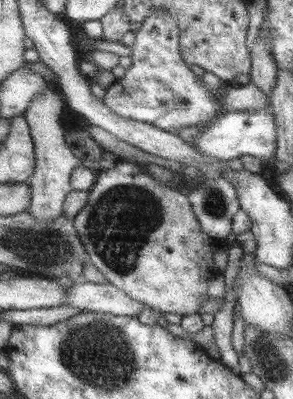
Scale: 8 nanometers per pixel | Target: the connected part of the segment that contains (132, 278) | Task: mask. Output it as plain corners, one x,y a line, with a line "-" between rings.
122,160
120,162
117,161
113,169
100,170
98,180
90,191
88,202
89,203
74,217
74,226
82,242
85,244
92,264
102,271
106,279
119,290
126,292
132,300
144,302
144,304
150,306
150,309
156,310
159,313
176,313
181,316
199,314
200,306
204,306
204,302
206,302
206,286
209,286
209,281
215,277
215,266
212,261
212,254
214,254
218,247
213,247
209,235
201,230
201,225
194,214
194,207
190,200
190,195
182,194
182,192
175,187
168,186
166,183
161,183
156,180
151,174
147,173
142,165
136,162

